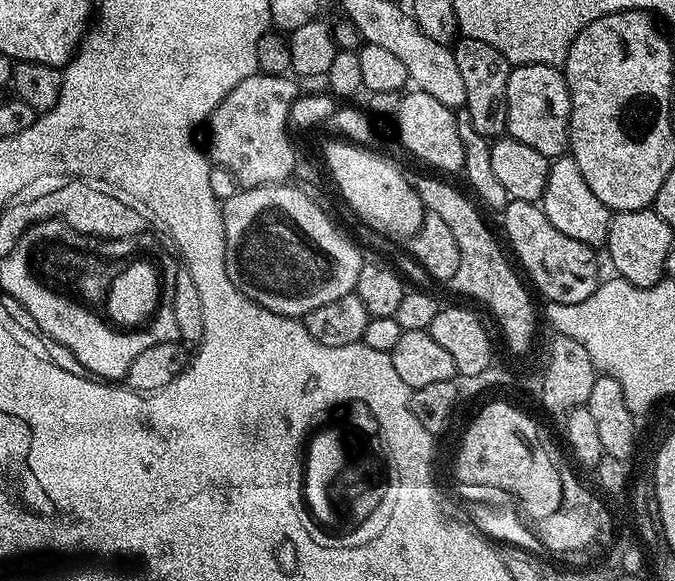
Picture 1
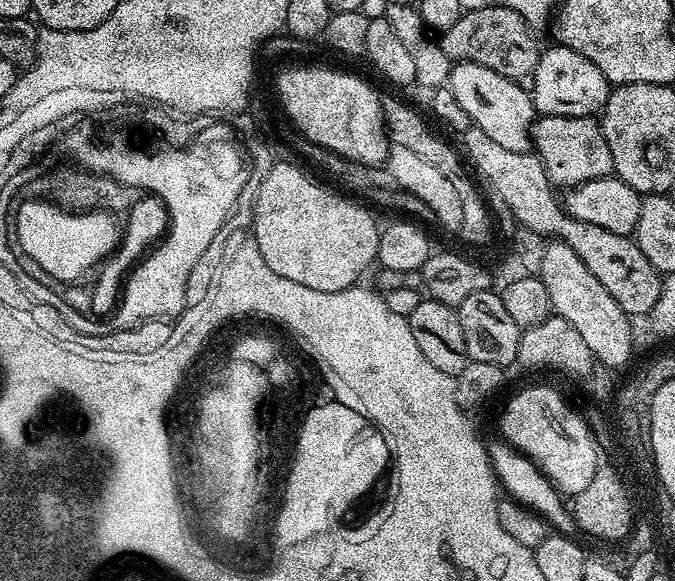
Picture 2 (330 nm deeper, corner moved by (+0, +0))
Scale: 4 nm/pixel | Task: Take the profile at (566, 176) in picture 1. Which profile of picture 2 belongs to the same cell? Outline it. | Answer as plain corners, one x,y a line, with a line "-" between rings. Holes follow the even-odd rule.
540,116
532,125
532,138
548,182
557,189
578,188
614,173
614,158
610,158
610,146
606,146
604,130
596,116

